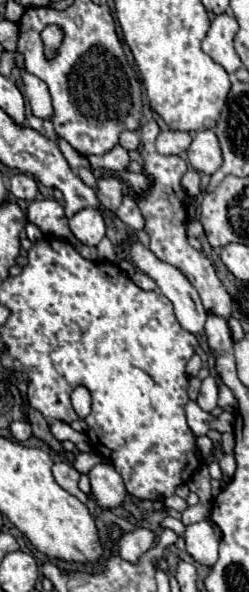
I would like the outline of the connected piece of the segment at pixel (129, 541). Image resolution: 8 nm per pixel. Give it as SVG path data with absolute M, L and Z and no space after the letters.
M137 528L129 534L123 534L119 540L119 556L135 564L153 546L153 538L155 534L145 528Z

